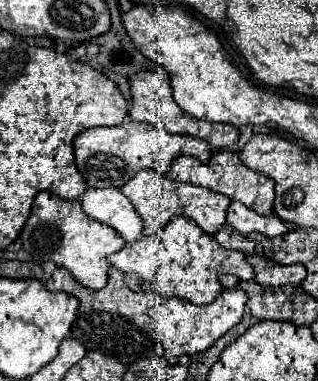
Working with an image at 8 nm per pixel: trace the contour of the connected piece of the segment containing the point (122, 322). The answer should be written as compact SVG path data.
M56 268L52 276L44 282L48 290L52 292L68 292L78 298L80 310L72 324L70 336L76 338L86 346L86 350L100 350L102 354L118 358L122 364L132 364L140 358L148 356L160 356L162 354L162 342L158 340L154 318L150 310L162 302L158 294L142 294L128 290L124 282L124 272L112 268L108 284L102 290L88 290L76 278L64 270Z

